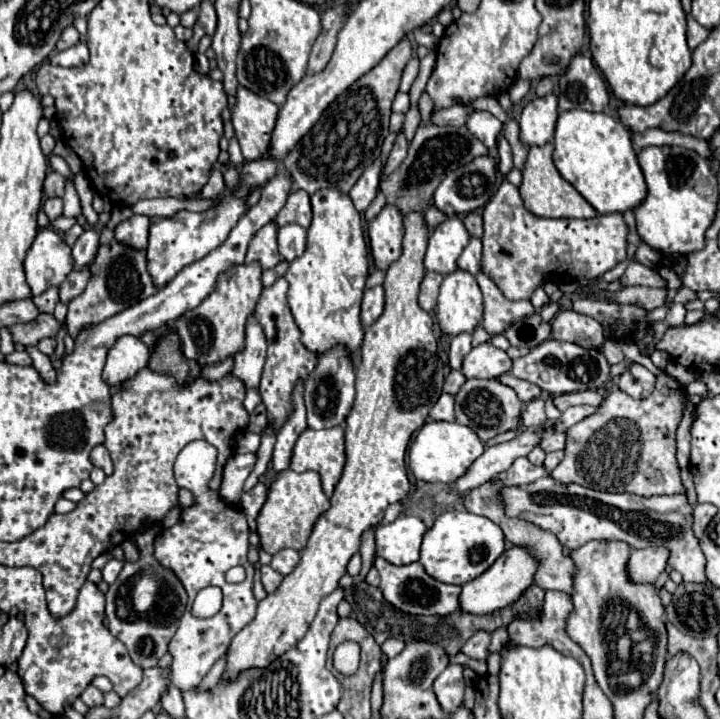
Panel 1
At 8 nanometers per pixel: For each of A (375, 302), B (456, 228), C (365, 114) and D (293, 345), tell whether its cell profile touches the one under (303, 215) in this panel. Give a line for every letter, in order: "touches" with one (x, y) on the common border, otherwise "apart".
A: apart
B: apart
C: touches (305, 191)
D: apart

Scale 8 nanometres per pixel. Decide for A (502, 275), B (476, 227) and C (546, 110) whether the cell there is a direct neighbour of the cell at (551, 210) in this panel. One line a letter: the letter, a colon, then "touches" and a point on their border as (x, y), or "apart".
A: touches (549, 217)
B: apart
C: touches (540, 145)

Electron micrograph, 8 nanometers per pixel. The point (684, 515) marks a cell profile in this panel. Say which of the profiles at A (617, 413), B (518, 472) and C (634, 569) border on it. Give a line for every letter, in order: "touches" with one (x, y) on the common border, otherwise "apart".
A: touches (612, 491)
B: touches (528, 483)
C: touches (656, 546)

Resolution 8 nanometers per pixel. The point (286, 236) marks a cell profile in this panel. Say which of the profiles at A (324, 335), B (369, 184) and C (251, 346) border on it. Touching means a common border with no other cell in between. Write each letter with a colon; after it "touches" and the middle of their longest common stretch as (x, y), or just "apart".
A: touches (304, 249)
B: apart
C: apart

